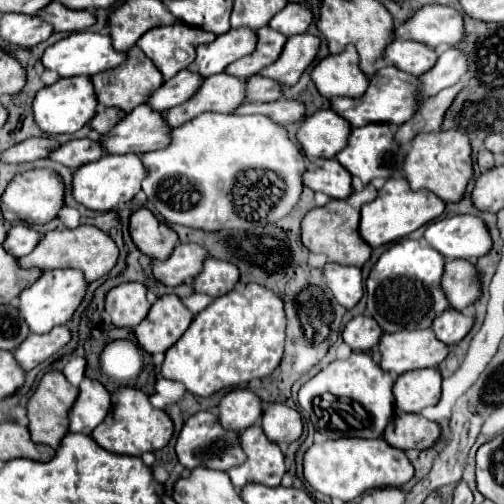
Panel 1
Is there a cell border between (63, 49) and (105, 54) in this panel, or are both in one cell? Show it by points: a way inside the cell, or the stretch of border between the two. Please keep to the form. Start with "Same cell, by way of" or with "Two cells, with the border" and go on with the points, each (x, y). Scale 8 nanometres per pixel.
Same cell, by way of (88, 55), (103, 50)

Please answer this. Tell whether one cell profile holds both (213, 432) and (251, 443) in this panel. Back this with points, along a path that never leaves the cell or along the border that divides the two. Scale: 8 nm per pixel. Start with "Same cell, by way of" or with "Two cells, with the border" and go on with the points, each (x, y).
Two cells, with the border (227, 471), (229, 469), (232, 469), (234, 466), (243, 464), (246, 461), (246, 455), (244, 454), (244, 451), (242, 450), (239, 441), (239, 431)

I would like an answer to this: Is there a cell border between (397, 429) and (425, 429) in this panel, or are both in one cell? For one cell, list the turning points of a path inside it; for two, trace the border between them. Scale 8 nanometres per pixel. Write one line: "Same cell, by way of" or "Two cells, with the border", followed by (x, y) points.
Same cell, by way of (411, 427)

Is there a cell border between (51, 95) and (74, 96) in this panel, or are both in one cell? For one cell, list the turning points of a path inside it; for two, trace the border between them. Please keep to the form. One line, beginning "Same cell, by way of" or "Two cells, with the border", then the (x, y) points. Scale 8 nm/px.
Same cell, by way of (59, 97)

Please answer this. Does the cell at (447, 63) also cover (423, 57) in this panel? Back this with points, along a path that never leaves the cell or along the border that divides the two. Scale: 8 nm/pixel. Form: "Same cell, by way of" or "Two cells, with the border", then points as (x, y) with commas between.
Two cells, with the border (418, 77), (419, 75), (425, 74), (428, 70), (432, 69), (432, 66), (434, 66), (434, 64), (436, 64), (437, 62), (437, 55), (439, 53)

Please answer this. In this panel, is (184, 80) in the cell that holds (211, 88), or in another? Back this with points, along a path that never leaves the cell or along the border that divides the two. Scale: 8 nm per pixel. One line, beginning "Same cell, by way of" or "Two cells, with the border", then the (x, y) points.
Two cells, with the border (162, 113), (189, 100), (202, 85), (203, 79)

